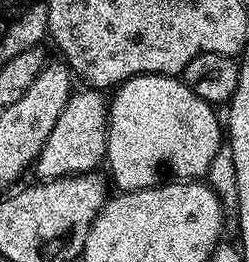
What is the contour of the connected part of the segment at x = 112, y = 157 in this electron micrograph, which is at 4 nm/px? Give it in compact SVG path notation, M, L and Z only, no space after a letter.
M133 75L130 79L125 80L120 87L112 92L109 104L109 136L107 137L107 145L105 146L105 163L108 178L117 186L118 192L142 191L148 187L156 187L166 181L197 181L202 177L208 176L211 161L215 161L215 153L219 153L219 149L223 146L223 123L217 120L214 104L203 101L203 97L195 97L195 93L191 93L191 89L187 89L187 85L182 83L180 78L172 75Z

